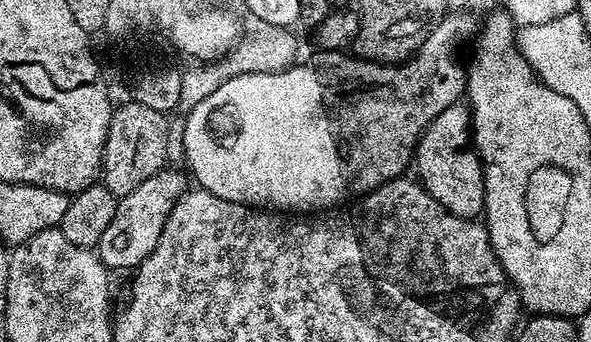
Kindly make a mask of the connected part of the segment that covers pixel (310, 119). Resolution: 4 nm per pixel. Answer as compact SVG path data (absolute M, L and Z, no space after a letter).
M418 47L414 56L399 63L366 61L363 57L355 56L348 51L320 51L317 54L317 57L312 57L309 61L302 62L301 60L299 63L293 63L289 69L284 69L280 73L247 73L232 77L226 83L222 83L218 91L206 95L202 103L187 110L185 117L188 118L183 118L182 121L184 126L183 160L188 161L187 172L190 177L190 172L192 172L192 177L196 180L193 182L199 188L210 191L210 195L218 195L218 199L226 199L230 203L248 205L252 209L275 211L281 215L316 215L329 207L343 206L353 199L363 197L365 193L372 192L379 185L385 185L387 181L405 176L404 168L407 165L409 168L413 164L416 144L426 131L426 127L446 107L457 104L466 93L466 87L450 87L450 81L434 73L430 47Z

